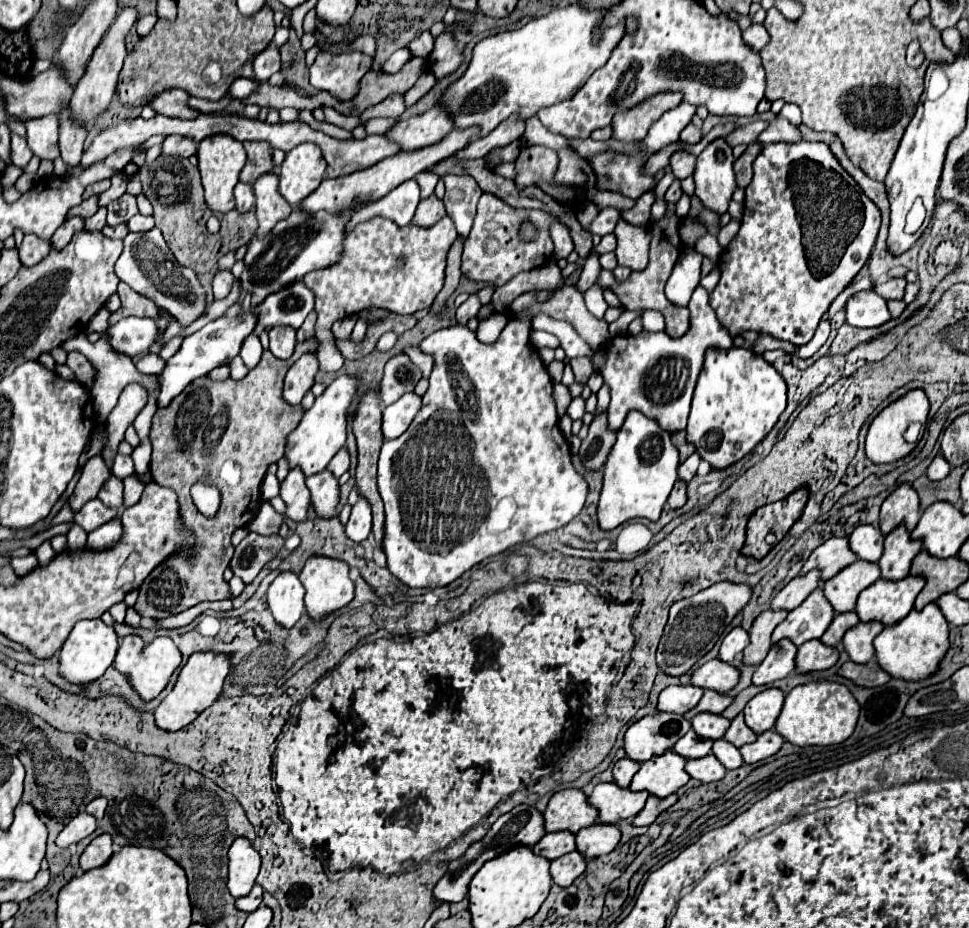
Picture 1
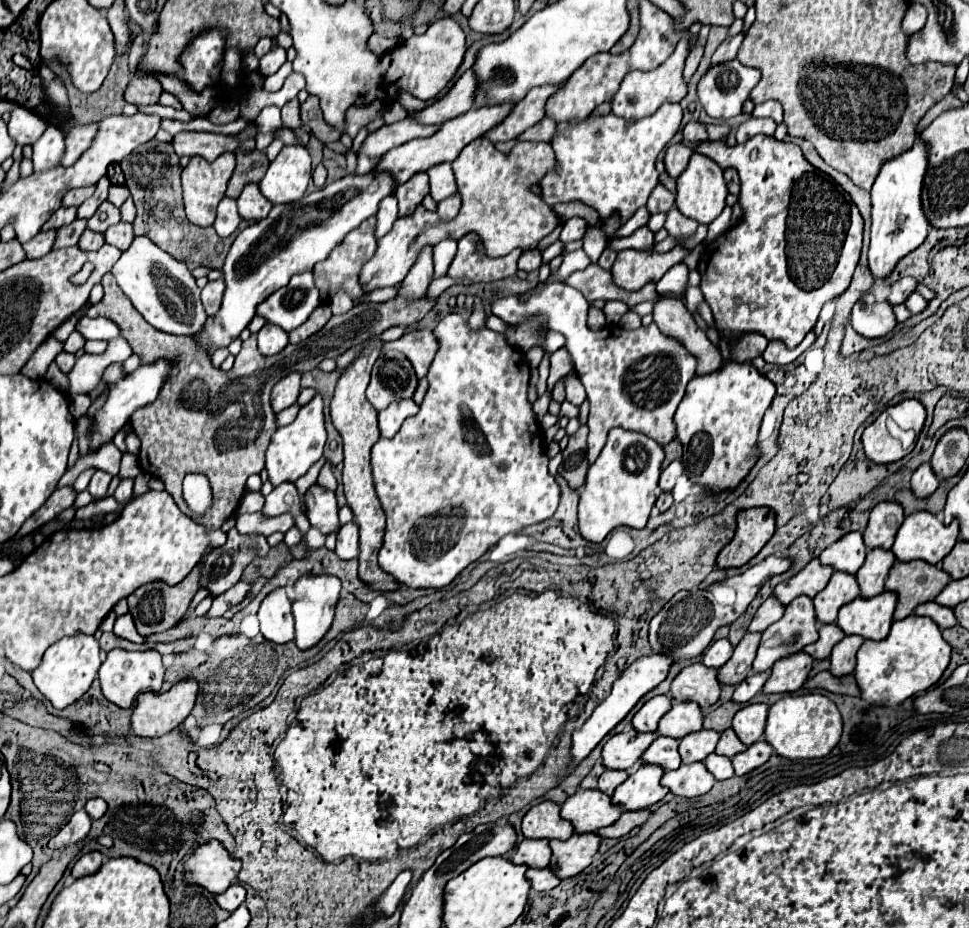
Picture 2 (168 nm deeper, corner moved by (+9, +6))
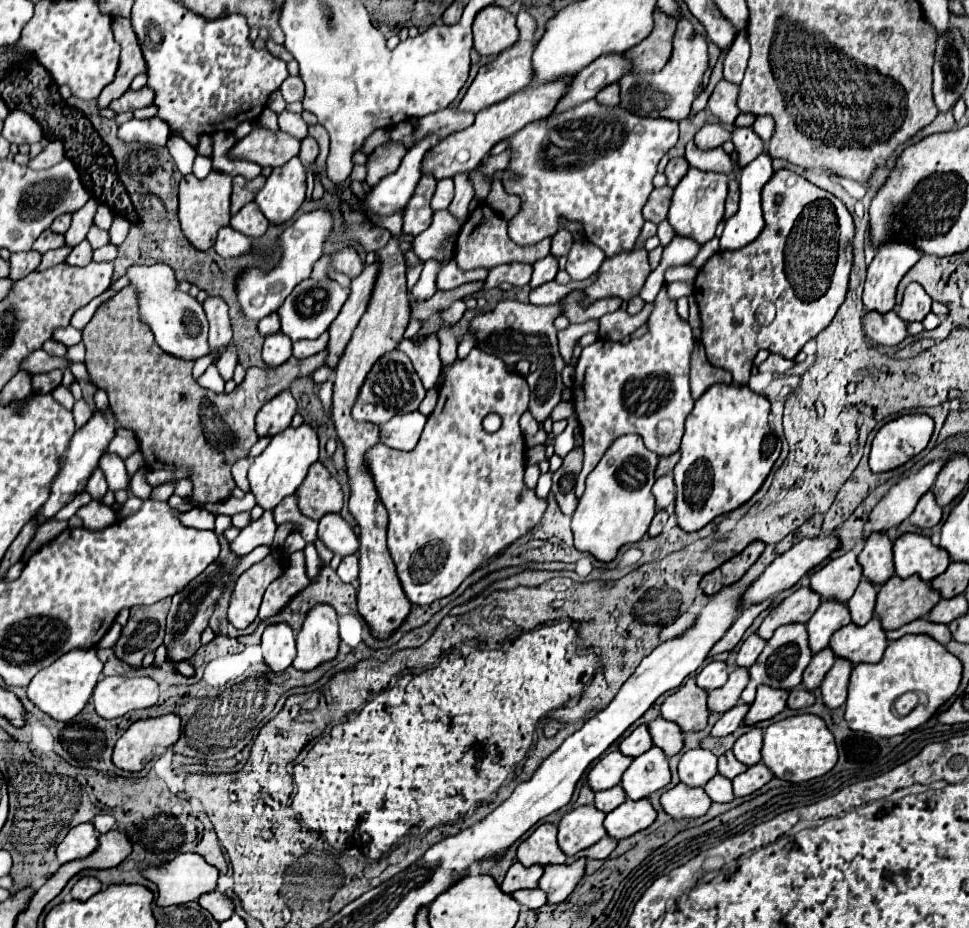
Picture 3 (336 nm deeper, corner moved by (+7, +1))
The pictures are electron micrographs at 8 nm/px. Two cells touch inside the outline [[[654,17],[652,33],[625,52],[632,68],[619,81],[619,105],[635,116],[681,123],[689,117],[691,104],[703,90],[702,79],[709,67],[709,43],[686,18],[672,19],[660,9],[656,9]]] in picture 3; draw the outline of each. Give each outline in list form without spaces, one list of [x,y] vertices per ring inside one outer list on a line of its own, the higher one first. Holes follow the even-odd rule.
[[[662,10],[655,11],[655,27],[642,42],[636,44],[625,55],[632,62],[631,73],[649,73],[664,68],[671,55],[672,40],[679,19],[672,19]]]
[[[686,18],[679,19],[672,40],[672,50],[668,62],[656,72],[629,73],[619,81],[621,88],[620,107],[645,118],[668,119],[684,122],[690,114],[691,104],[703,90],[704,73],[709,67],[709,43],[702,34],[694,30]]]

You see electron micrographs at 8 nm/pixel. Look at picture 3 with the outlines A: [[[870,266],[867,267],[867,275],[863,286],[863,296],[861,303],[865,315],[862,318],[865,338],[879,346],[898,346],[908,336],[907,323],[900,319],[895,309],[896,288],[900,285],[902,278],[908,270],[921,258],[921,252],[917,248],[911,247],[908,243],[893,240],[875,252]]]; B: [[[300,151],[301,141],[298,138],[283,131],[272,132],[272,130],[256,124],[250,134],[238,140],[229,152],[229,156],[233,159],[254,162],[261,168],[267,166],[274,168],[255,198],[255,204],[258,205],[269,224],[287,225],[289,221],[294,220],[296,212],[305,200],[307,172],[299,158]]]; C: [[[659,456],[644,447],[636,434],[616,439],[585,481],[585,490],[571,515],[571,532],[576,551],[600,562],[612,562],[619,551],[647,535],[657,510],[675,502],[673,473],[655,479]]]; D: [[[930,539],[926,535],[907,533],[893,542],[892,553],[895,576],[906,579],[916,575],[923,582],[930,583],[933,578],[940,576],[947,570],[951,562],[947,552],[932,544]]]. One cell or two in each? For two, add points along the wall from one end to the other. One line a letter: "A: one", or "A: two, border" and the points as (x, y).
A: two, border (894, 309), (885, 314), (878, 314), (875, 311), (869, 311), (866, 314)
B: two, border (298, 157), (295, 156), (282, 166), (274, 168)
C: two, border (655, 479), (650, 491), (657, 509)
D: one

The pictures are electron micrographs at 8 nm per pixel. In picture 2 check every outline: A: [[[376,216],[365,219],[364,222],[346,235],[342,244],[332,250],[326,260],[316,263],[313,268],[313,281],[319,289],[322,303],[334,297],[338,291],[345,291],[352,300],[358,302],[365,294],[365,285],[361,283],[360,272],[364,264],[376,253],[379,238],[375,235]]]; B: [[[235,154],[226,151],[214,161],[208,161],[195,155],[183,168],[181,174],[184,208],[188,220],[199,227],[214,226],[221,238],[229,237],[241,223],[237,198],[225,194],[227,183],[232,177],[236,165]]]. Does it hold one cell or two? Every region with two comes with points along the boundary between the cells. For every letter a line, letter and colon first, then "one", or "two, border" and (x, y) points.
A: one
B: two, border (225, 194), (217, 204), (213, 225)

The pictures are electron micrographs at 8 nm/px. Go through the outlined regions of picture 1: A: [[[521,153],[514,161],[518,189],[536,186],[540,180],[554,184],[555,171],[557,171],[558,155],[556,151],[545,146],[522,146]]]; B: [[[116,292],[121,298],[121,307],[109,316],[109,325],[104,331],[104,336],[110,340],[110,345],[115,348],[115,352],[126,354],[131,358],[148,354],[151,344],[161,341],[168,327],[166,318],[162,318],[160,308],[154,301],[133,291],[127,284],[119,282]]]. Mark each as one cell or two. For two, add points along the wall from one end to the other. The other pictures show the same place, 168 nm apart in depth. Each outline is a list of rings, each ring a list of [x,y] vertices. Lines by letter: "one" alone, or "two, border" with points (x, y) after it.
A: one
B: two, border (109, 325), (125, 315), (149, 316), (157, 323), (155, 341)

